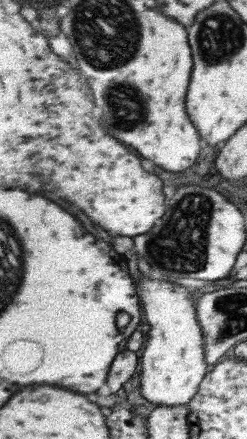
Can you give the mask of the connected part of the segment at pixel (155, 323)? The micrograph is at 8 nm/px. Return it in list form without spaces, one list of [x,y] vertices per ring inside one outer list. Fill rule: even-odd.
[[[143,278],[135,288],[145,312],[145,322],[151,326],[149,340],[139,362],[139,392],[145,402],[155,404],[157,408],[185,408],[209,372],[203,362],[203,334],[195,322],[191,290],[173,286],[171,282],[165,282],[165,278]]]

